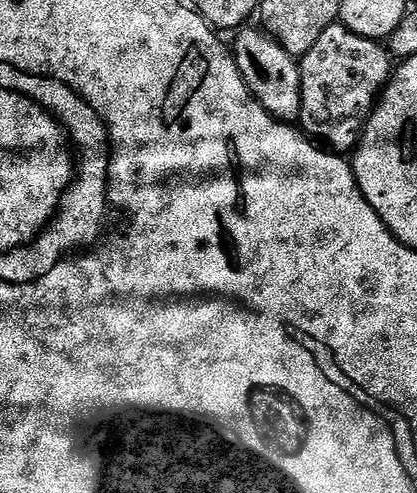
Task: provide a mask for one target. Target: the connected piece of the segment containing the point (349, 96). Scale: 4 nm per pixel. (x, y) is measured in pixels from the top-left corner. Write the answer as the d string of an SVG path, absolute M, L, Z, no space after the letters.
M336 22L317 38L313 50L303 55L298 66L301 74L298 123L302 131L336 154L350 153L359 143L363 125L371 116L393 71L390 51L380 41L361 37Z

